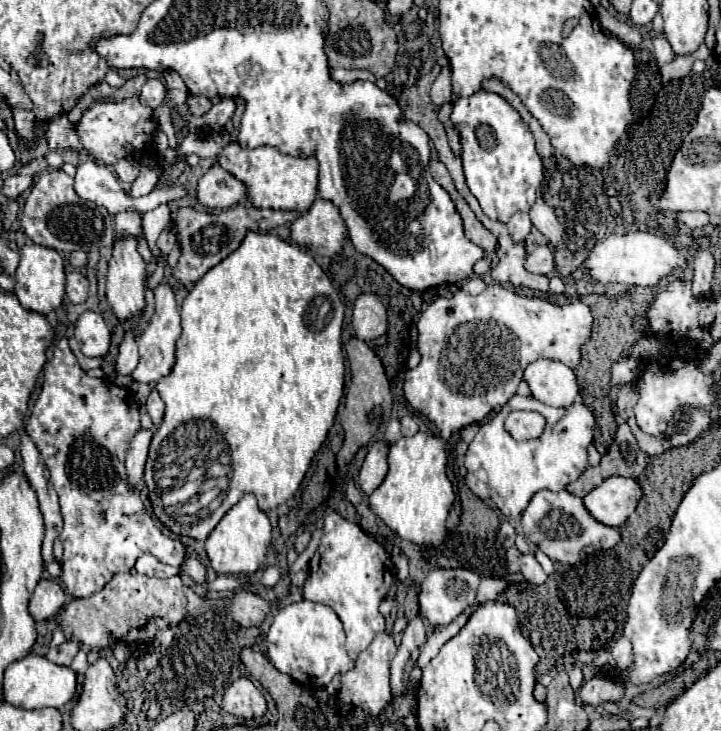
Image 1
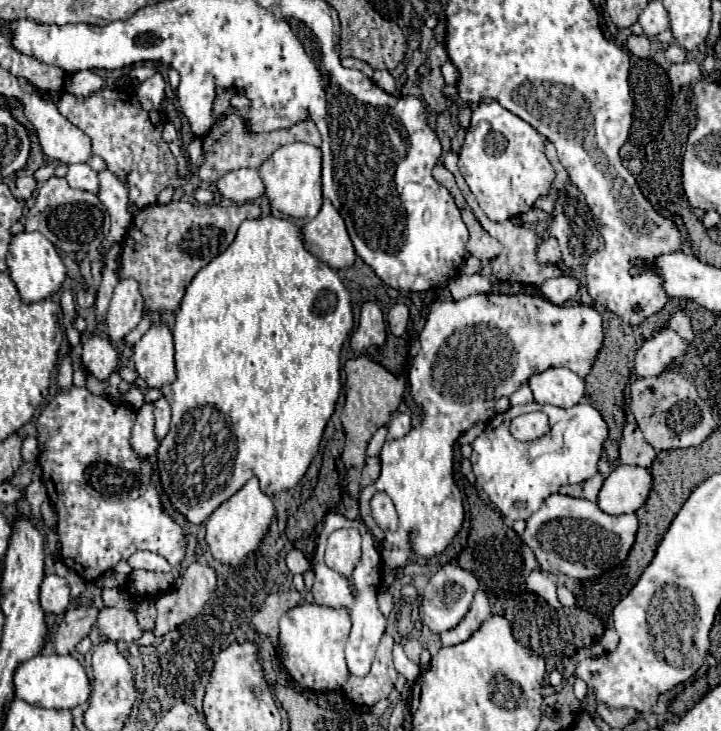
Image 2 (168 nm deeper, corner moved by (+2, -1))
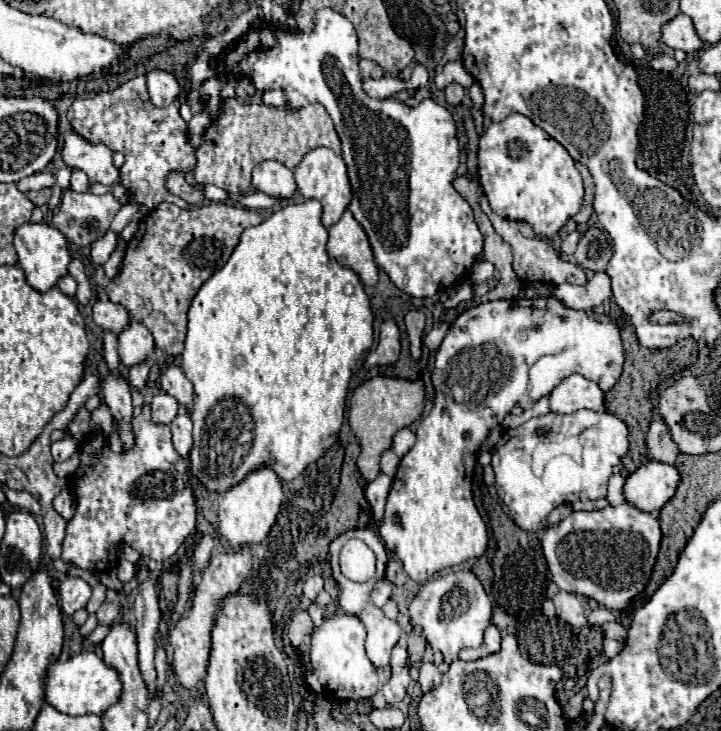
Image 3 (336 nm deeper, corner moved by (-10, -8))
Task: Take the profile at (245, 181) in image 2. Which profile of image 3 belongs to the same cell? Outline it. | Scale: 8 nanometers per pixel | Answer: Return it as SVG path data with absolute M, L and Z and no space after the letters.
M262 161L252 173L252 187L270 197L286 199L296 193L296 181L290 169L278 161Z

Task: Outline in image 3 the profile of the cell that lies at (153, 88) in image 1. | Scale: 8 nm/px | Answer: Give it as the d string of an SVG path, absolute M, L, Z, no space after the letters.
M150 71L148 75L148 95L156 107L168 107L180 91L180 85L172 73Z

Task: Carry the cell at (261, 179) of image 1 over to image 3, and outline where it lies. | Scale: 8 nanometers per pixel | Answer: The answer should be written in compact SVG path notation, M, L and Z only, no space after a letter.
M318 147L312 149L310 153L304 155L304 159L300 161L300 165L296 165L296 169L292 171L296 185L298 185L298 193L304 199L316 199L322 203L322 225L328 229L332 227L342 213L348 207L350 201L350 183L348 183L348 175L346 175L346 165L342 161L340 155L336 155L332 149L326 147Z

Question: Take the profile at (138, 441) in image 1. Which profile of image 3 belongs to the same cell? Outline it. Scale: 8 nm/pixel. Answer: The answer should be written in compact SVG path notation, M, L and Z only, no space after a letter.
M160 393L152 399L150 403L150 413L152 413L152 423L156 425L170 425L170 421L178 413L178 401L166 393Z

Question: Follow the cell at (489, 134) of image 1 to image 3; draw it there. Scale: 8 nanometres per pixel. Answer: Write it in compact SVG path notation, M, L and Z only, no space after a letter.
M520 113L490 123L480 135L478 177L496 215L510 221L526 221L542 237L558 233L578 213L584 197L582 177L568 151Z

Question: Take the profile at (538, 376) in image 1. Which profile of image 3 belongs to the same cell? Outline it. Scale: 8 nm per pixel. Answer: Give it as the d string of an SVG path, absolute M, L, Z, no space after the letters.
M574 373L556 385L550 393L550 409L554 413L574 413L580 409L600 409L604 405L604 393L586 377Z

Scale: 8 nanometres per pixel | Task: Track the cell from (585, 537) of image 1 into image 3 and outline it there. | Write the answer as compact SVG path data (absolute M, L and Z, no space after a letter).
M624 503L618 507L608 505L600 511L572 511L558 525L546 529L540 543L548 571L562 591L582 593L602 607L622 611L646 587L660 537L660 525L654 515Z

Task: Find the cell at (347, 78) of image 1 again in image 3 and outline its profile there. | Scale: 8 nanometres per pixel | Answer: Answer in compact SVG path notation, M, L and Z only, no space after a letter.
M360 59L360 71L362 71L364 79L370 79L370 77L372 79L380 79L380 77L384 77L382 67L378 63L370 61L370 59Z

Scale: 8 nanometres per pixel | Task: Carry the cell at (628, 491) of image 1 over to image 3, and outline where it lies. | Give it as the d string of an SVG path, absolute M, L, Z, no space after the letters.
M646 461L626 477L624 497L630 505L646 513L660 513L664 503L678 487L678 469L674 465Z

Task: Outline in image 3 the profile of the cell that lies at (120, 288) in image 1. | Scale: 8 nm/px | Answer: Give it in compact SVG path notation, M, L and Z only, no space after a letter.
M130 319L128 329L124 329L118 337L118 355L122 365L132 367L146 359L150 351L154 349L154 337L148 331L148 327L140 321Z

